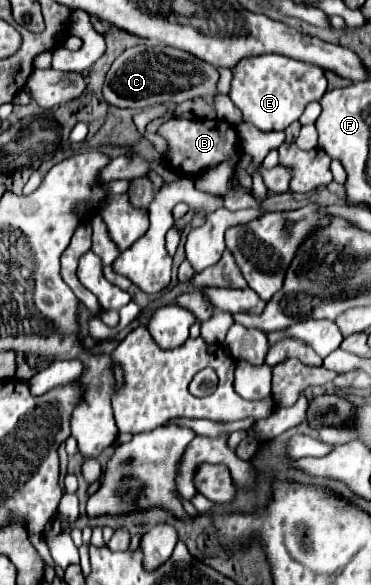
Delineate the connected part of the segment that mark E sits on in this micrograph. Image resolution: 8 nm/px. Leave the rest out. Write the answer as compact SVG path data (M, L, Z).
M277 53L245 57L231 67L231 73L229 97L243 113L243 121L259 131L285 131L293 121L299 121L307 103L319 101L327 91L327 79L321 67Z

